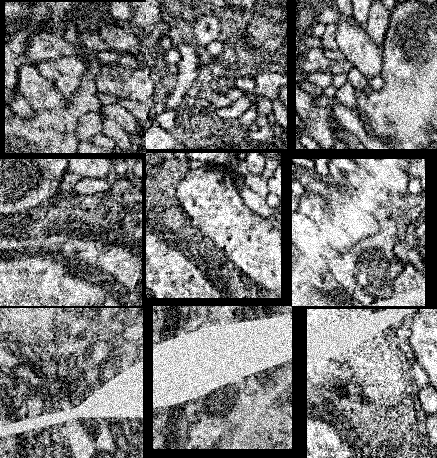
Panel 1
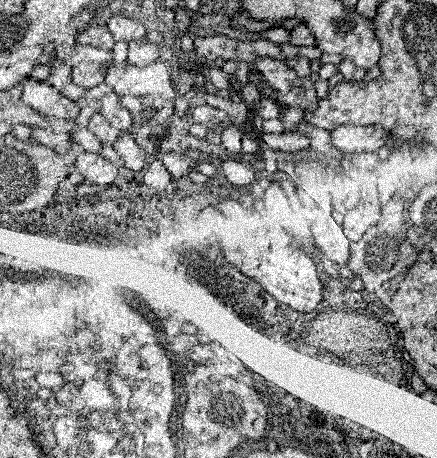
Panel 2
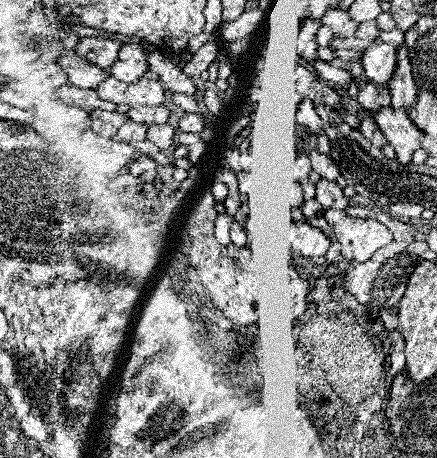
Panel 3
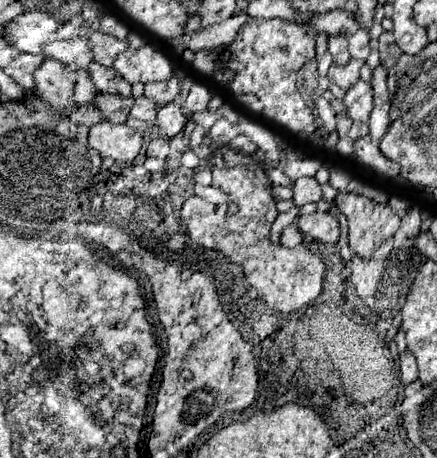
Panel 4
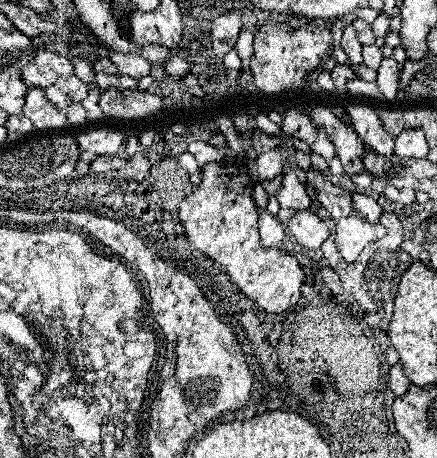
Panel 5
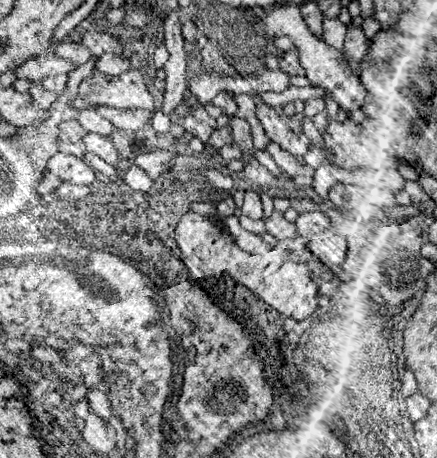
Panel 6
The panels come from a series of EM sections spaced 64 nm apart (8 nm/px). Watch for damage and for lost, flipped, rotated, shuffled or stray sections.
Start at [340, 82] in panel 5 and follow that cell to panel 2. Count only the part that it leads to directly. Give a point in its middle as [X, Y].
[301, 36]

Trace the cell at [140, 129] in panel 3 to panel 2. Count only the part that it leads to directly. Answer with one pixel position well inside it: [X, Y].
[118, 116]

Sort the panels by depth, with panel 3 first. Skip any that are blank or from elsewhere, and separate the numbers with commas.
3, 4, 5, 1, 6, 2

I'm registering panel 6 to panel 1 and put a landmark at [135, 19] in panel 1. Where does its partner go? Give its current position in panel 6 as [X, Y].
[119, 23]

